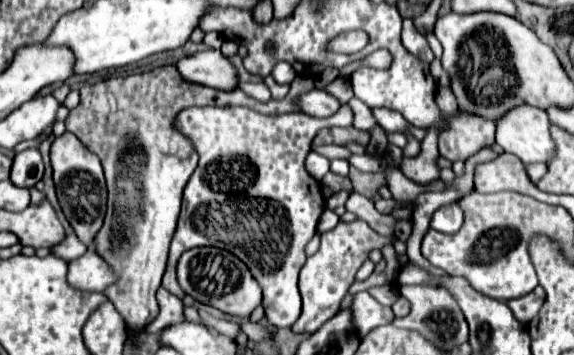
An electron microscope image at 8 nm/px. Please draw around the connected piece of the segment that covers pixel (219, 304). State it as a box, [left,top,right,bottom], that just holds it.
[178,248,262,318]

